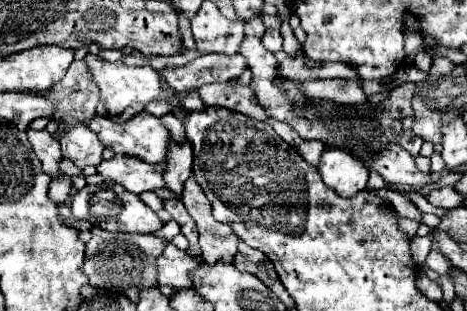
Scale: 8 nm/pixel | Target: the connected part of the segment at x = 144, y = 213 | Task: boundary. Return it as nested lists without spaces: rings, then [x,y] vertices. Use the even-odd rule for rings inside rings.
[[[125,191],[121,195],[121,213],[115,219],[101,221],[109,231],[129,231],[129,233],[153,233],[163,227],[161,219],[135,195]]]

